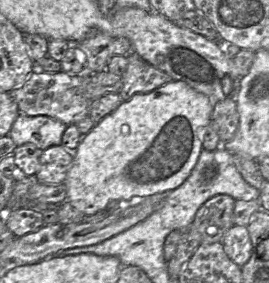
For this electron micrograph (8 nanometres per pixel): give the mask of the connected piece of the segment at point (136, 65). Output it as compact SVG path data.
M130 52L127 67L122 74L121 101L128 101L135 94L149 93L172 81L172 78L143 60L137 53Z

